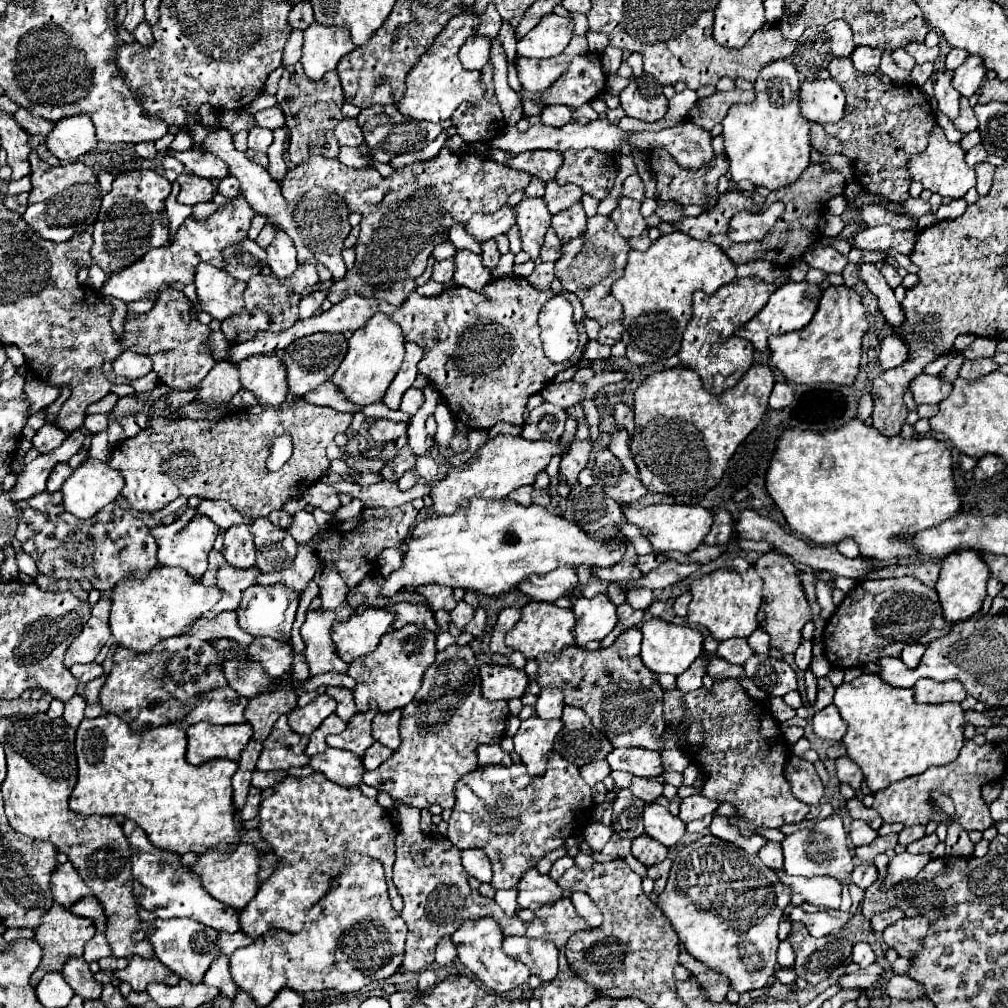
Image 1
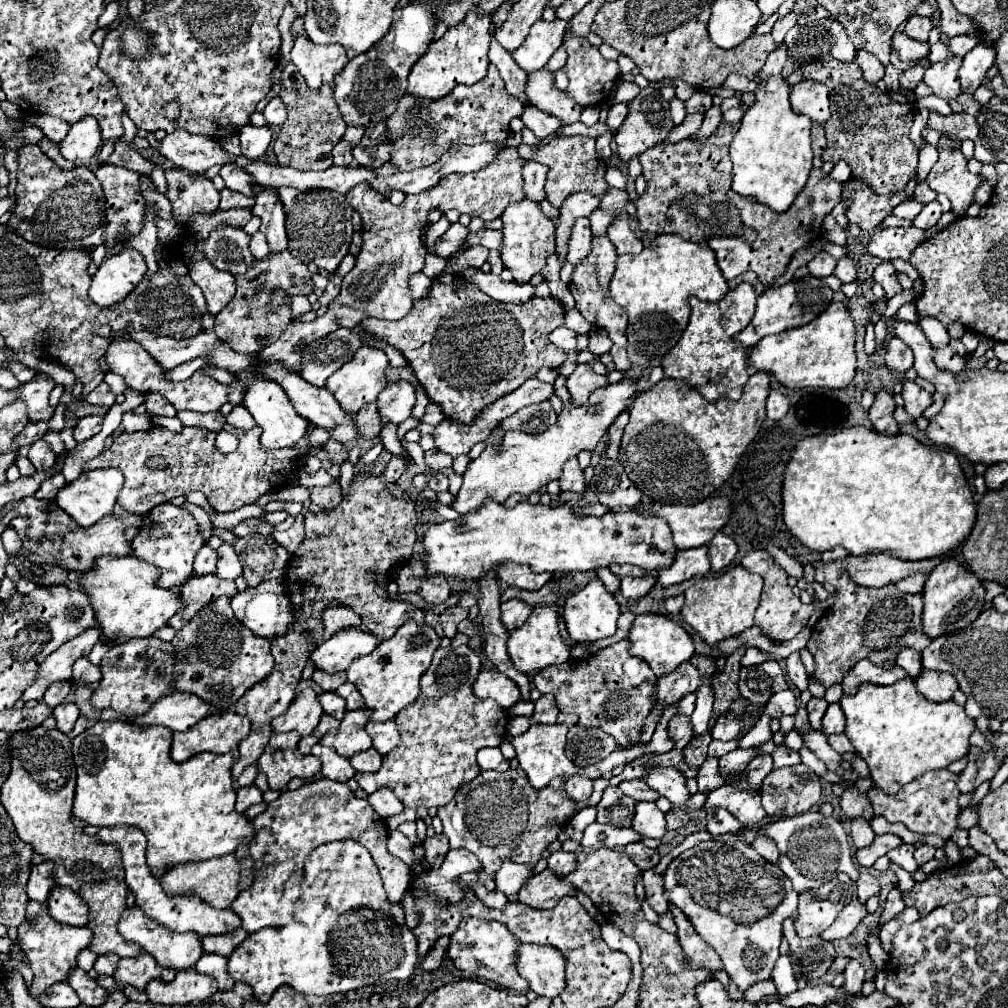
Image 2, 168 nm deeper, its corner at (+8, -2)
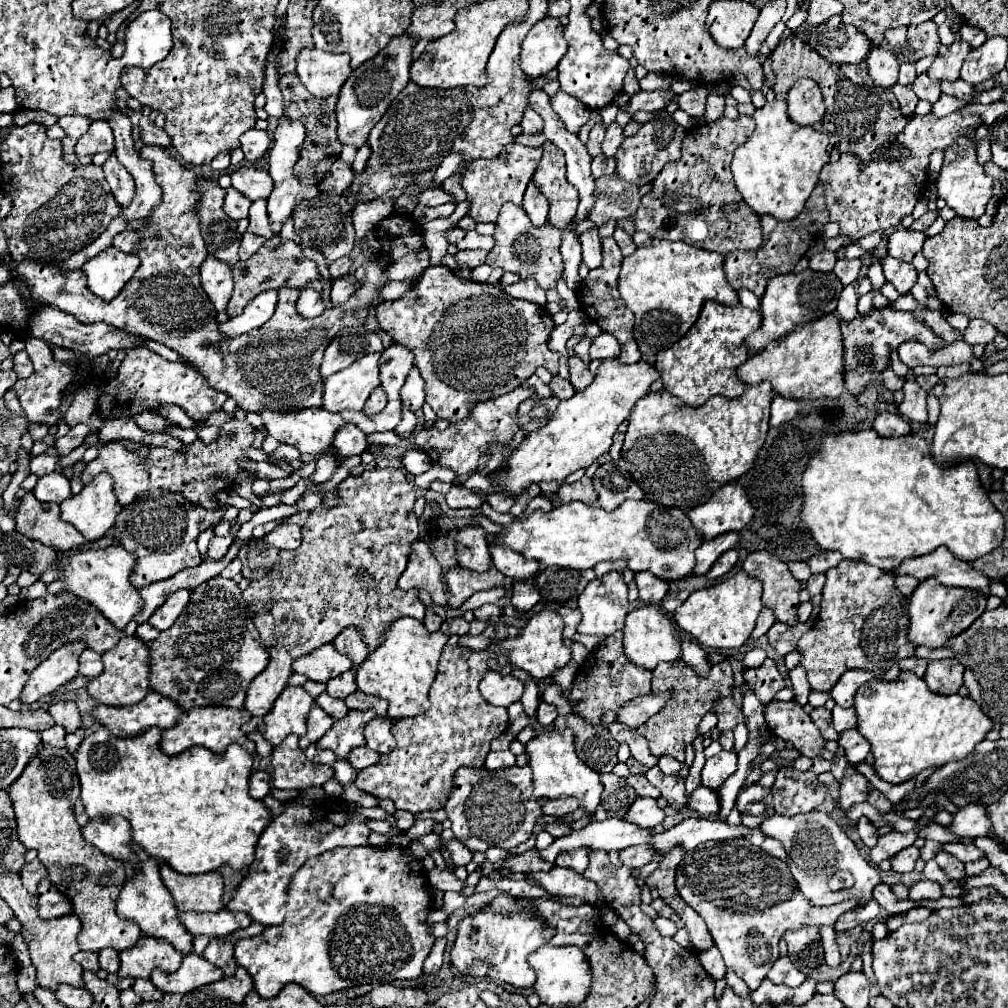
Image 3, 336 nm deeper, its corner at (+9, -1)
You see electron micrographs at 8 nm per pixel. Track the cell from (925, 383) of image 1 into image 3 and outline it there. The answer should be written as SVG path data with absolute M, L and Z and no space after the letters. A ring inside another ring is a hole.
M906 381L906 385L904 385L904 401L900 403L900 413L908 421L924 423L928 419L926 391L916 381Z

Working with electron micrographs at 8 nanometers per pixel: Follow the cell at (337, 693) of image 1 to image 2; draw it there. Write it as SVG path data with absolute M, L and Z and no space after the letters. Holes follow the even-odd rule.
M323 692L319 696L319 702L321 702L321 706L327 714L331 714L337 720L343 720L343 716L345 716L345 698L337 696L335 692Z

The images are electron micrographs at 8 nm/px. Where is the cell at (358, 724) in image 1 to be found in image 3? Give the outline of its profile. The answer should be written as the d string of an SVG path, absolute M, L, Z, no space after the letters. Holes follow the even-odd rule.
M374 709L368 711L348 711L348 715L340 721L336 721L326 735L318 741L318 747L334 751L338 757L346 759L348 753L354 747L362 747L366 743L364 739L364 727L368 721L374 719Z

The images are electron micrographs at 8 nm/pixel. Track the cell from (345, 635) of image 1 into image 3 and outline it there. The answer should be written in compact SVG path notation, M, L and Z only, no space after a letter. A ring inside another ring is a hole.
M332 643L318 647L316 651L310 651L306 657L294 661L294 673L300 673L316 683L326 683L348 669L352 669L352 661L346 655L338 653Z

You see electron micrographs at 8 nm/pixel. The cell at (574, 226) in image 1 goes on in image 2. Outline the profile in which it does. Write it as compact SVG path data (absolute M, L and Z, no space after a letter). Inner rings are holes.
M579 218L575 226L571 228L569 240L567 240L567 258L565 262L579 264L589 252L591 252L591 230L589 230L589 220Z

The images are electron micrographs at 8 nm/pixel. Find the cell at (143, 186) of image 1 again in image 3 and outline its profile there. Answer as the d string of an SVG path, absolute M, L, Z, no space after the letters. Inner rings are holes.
M114 153L104 163L104 175L106 175L106 181L108 181L110 189L112 189L118 205L128 207L128 203L134 197L134 179L126 171L126 167L116 159Z

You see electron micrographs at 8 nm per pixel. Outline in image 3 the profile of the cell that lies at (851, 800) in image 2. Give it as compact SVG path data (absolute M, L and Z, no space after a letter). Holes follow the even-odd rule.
M848 765L844 779L840 781L840 795L838 805L842 811L848 811L854 803L866 801L868 795L868 779L856 771L856 767Z

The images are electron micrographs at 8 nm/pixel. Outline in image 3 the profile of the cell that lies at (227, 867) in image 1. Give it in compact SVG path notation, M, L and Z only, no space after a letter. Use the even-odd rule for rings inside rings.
M164 861L160 863L160 877L172 893L178 911L218 911L222 905L224 881L218 871L202 875L174 873Z

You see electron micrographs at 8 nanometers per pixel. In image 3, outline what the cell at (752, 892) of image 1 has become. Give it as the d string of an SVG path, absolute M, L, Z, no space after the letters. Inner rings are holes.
M742 837L722 843L698 845L698 849L686 853L676 871L676 887L680 897L706 921L726 967L734 969L752 991L760 987L772 963L778 959L778 941L782 939L784 931L800 929L804 925L834 925L840 915L856 909L856 905L850 905L850 901L842 901L830 907L812 907L806 897L802 897L802 891L798 889L798 883L794 881L786 861L770 857L766 851L754 847Z

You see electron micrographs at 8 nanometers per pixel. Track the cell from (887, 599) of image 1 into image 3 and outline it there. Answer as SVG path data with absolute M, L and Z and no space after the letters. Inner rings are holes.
M840 561L838 567L826 573L826 587L822 591L820 613L814 627L798 641L796 651L802 653L800 665L806 669L808 683L814 691L828 693L840 675L848 669L864 669L872 671L876 679L882 681L896 681L900 675L898 661L904 657L914 655L914 645L906 641L908 635L908 599L898 593L894 587L894 575L882 571L878 567L860 563L862 569L856 569L854 561Z

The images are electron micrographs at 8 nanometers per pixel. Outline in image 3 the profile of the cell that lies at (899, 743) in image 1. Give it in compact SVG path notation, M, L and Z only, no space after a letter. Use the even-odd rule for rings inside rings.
M902 671L894 683L878 679L864 683L856 691L854 709L858 713L858 731L870 741L876 757L874 769L888 783L904 783L916 779L924 769L960 761L994 727L974 699L960 697L958 693L934 693L924 679L908 671Z

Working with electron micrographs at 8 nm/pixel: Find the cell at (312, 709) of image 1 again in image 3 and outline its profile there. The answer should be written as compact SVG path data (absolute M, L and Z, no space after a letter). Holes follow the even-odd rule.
M286 687L278 701L274 703L272 711L262 719L260 733L264 739L276 747L280 745L290 733L304 735L306 733L306 717L314 705L314 699L304 691L304 687Z

